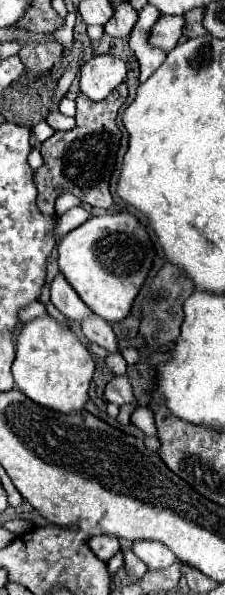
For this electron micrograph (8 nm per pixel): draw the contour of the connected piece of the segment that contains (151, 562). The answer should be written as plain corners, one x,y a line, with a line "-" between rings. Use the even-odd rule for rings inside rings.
139,541
133,545
133,553
153,571
167,569
177,561
177,557
159,541

